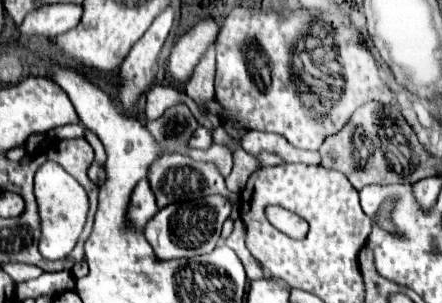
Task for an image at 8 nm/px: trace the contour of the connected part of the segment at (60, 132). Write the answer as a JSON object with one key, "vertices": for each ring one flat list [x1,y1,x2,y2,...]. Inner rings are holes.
{"vertices":[[73,124,73,126,61,126,55,130,55,136,61,138,77,138,77,136,85,136,85,126,83,124]]}

